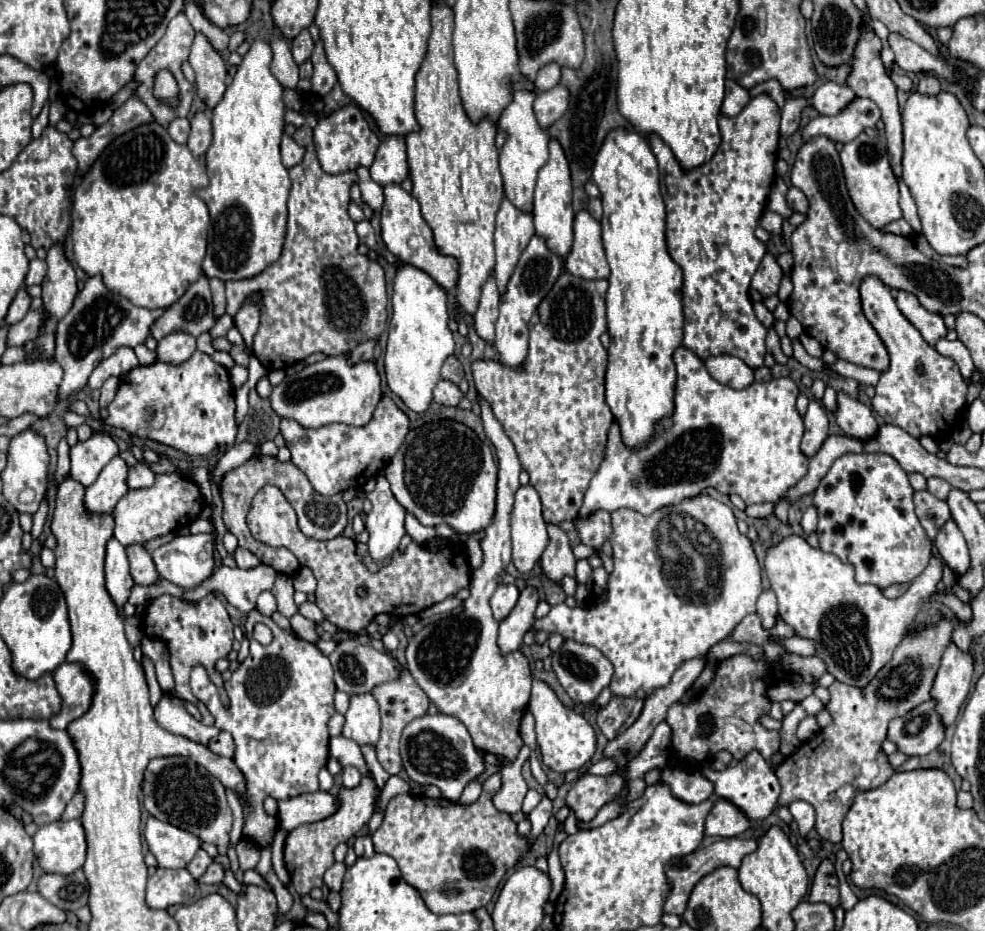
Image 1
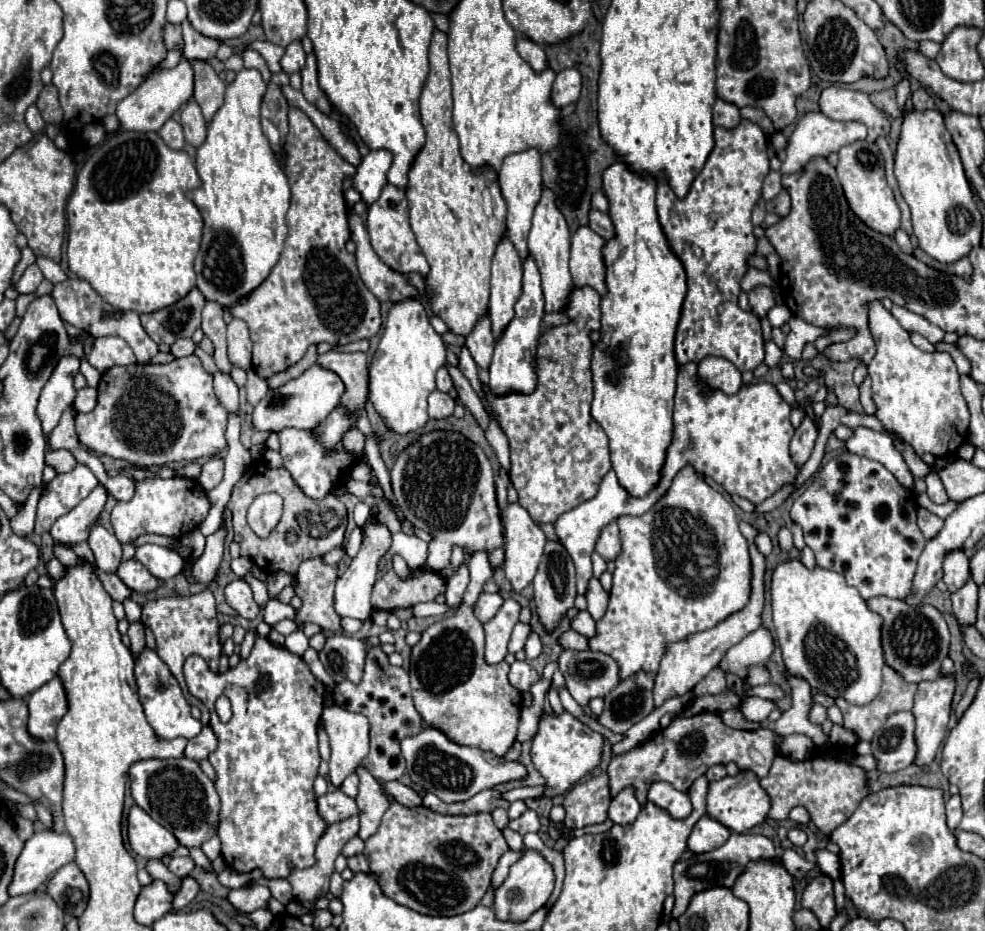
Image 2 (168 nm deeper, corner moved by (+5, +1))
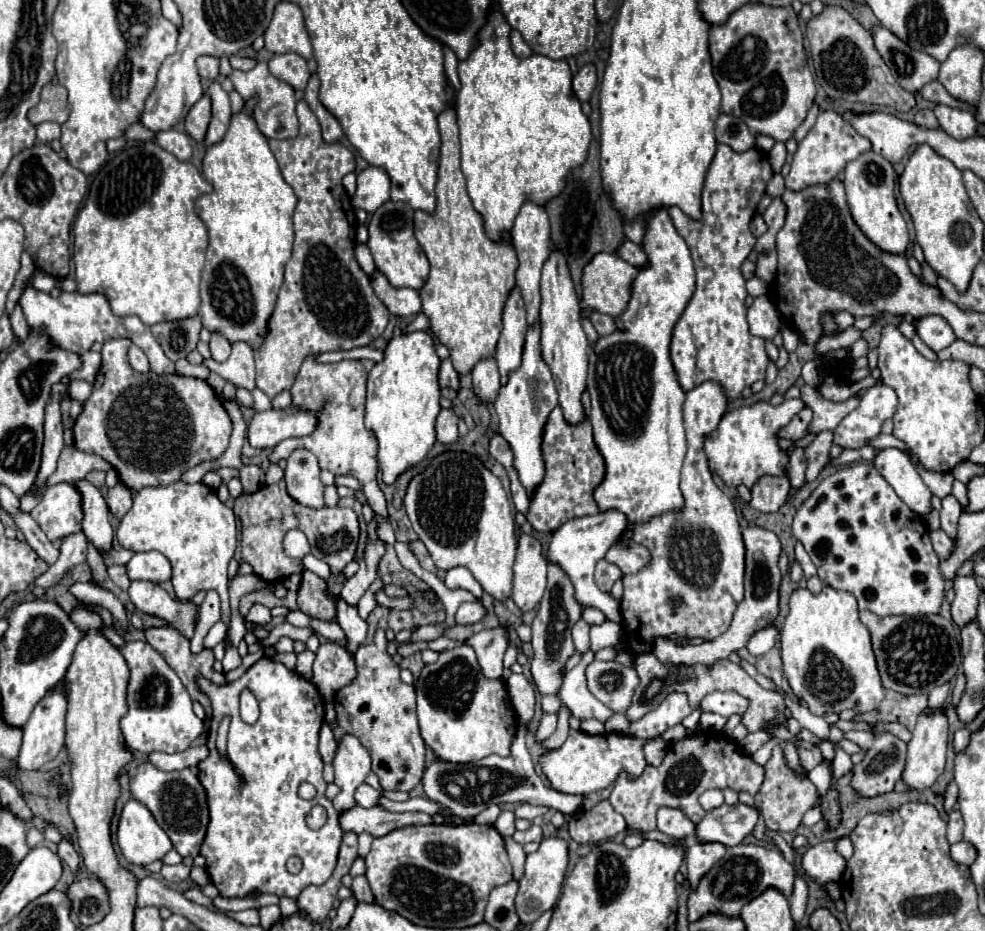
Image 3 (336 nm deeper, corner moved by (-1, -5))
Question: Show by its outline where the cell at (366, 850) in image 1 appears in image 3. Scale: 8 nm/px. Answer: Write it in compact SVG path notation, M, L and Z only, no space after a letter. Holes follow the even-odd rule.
M356 876L356 878L354 878L352 892L356 894L358 902L372 902L372 900L374 900L374 896L372 896L372 890L370 890L370 886L368 886L366 876Z

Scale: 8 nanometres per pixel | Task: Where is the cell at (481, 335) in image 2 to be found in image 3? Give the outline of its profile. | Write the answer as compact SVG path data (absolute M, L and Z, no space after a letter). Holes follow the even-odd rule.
M494 356L482 358L472 368L472 380L474 380L474 392L482 402L492 402L496 398L496 392L500 388L500 372Z

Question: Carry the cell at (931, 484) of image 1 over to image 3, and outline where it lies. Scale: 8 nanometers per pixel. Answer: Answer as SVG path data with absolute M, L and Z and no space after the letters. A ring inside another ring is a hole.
M948 494L942 498L942 508L940 508L940 520L942 520L942 530L954 540L956 538L956 524L958 524L958 516L962 514L962 506L960 502Z

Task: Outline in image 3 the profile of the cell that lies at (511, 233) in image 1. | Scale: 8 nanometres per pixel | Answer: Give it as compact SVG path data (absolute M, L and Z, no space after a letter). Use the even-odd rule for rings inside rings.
M514 286L502 312L502 334L496 346L496 362L500 370L500 382L504 384L508 374L520 366L524 336L526 336L526 308L520 288Z

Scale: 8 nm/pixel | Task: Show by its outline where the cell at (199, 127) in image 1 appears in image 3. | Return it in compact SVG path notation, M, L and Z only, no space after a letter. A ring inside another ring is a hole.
M204 94L186 114L186 132L196 142L204 142L208 124L210 124L210 98Z

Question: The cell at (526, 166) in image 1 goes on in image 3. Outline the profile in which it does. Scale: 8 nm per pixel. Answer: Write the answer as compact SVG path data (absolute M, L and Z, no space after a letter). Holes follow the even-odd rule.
M524 202L524 206L520 208L514 226L510 230L512 234L512 242L514 248L518 252L518 270L516 270L516 284L522 290L524 302L526 302L526 314L528 314L528 324L538 320L538 308L540 308L540 272L542 272L542 264L550 254L550 222L548 222L548 214L546 208L536 204L536 202Z

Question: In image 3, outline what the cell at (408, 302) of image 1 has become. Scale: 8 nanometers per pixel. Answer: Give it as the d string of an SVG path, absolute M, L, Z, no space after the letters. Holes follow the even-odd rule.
M394 328L394 336L384 350L384 360L378 362L367 380L366 428L374 430L378 438L378 466L382 470L382 482L392 484L398 474L406 468L422 462L436 442L434 422L440 412L440 384L438 384L440 358L436 354L436 344L430 332L410 332L404 334Z

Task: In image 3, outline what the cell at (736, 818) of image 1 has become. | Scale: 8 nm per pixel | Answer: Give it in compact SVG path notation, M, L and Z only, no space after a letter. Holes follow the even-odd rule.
M694 842L688 846L686 852L686 864L688 864L688 880L692 886L698 884L698 880L726 854L726 846L720 846L720 842Z

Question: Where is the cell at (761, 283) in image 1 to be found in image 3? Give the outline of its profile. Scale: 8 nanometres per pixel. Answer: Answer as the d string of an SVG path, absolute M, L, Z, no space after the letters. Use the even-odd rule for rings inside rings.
M768 296L754 298L754 304L748 308L748 324L754 336L766 338L766 340L774 338L774 334L778 332L780 314Z

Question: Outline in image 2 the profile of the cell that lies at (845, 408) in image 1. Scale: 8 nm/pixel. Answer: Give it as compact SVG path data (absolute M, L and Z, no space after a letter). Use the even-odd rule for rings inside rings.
M856 428L854 436L846 442L846 448L852 454L880 462L882 466L886 466L886 470L890 470L896 476L896 480L906 490L914 492L914 476L908 464L904 462L902 452L894 446L894 440L888 434L874 432L868 428Z

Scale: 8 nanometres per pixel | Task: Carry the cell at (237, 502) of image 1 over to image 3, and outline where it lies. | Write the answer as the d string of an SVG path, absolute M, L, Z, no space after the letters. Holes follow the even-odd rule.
M284 480L272 484L272 486L262 486L254 494L242 494L240 498L234 500L234 514L240 518L242 524L242 560L248 562L254 570L254 574L262 576L266 582L276 582L280 578L288 578L290 574L302 574L304 566L300 560L290 558L284 548L282 540L290 528L302 530L312 548L312 556L324 560L330 564L332 574L340 574L344 566L354 558L356 552L356 542L358 542L358 518L352 508L308 508L298 504L286 490Z

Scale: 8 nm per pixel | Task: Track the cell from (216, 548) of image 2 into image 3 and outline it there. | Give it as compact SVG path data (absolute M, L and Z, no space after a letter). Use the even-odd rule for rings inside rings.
M174 482L168 486L148 486L134 494L134 506L120 520L116 538L134 552L158 550L172 562L174 592L190 600L200 590L216 590L222 600L222 620L230 624L228 606L228 564L236 552L236 516L224 506L216 490L206 484Z

